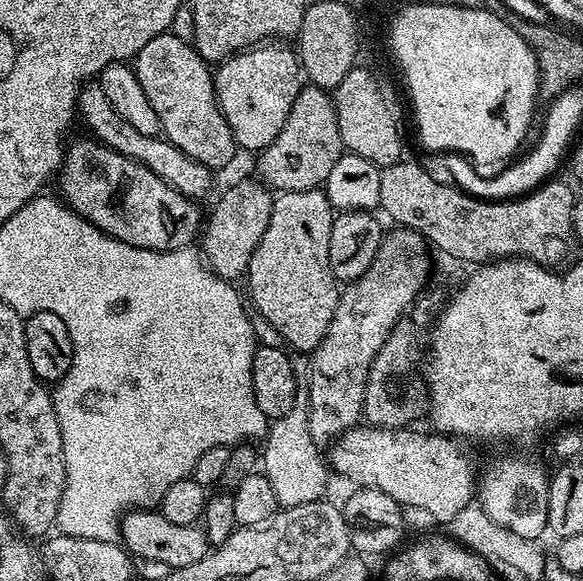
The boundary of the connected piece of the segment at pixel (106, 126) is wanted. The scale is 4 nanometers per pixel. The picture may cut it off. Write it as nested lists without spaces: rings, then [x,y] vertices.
[[[82,87],[77,96],[77,112],[80,123],[82,120],[91,130],[92,139],[147,166],[147,170],[151,170],[151,174],[159,174],[159,178],[163,178],[163,182],[167,182],[175,190],[179,190],[179,194],[183,194],[188,200],[201,202],[201,199],[212,190],[214,173],[210,168],[203,166],[203,162],[195,162],[195,158],[183,154],[183,150],[179,150],[179,146],[175,146],[160,135],[139,134],[139,130],[134,130],[116,110],[111,110],[111,102],[107,102],[107,94],[103,94],[101,87]]]

